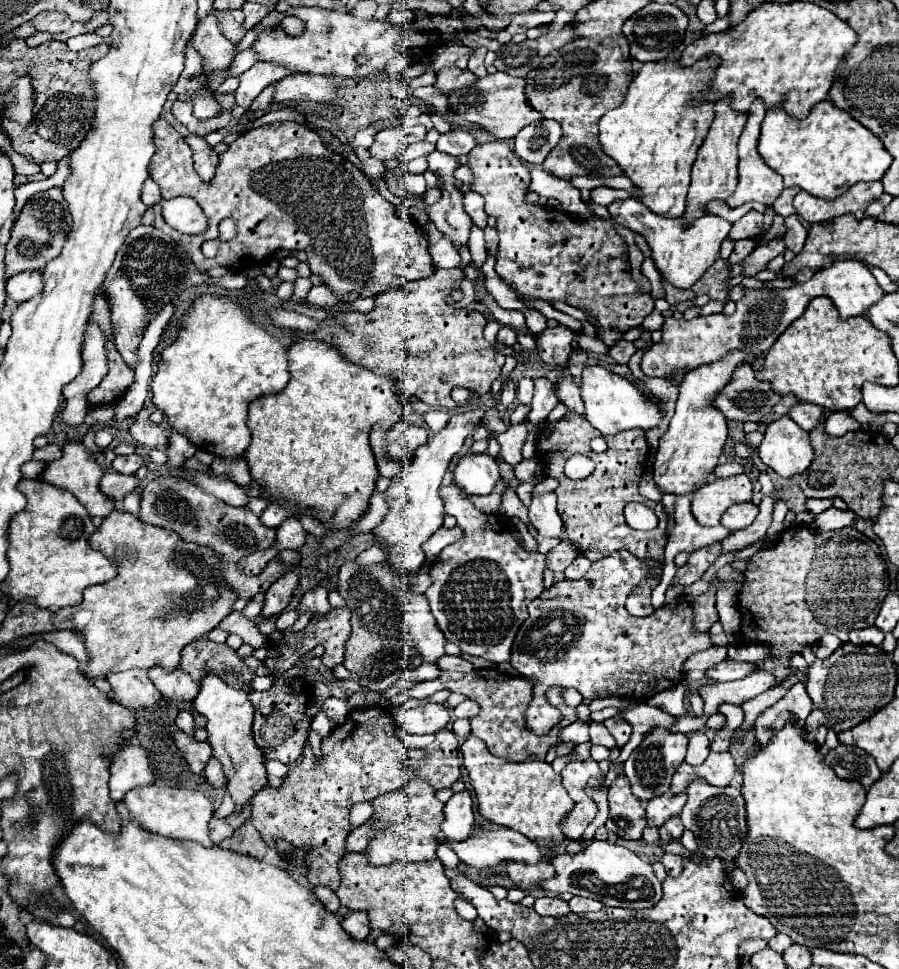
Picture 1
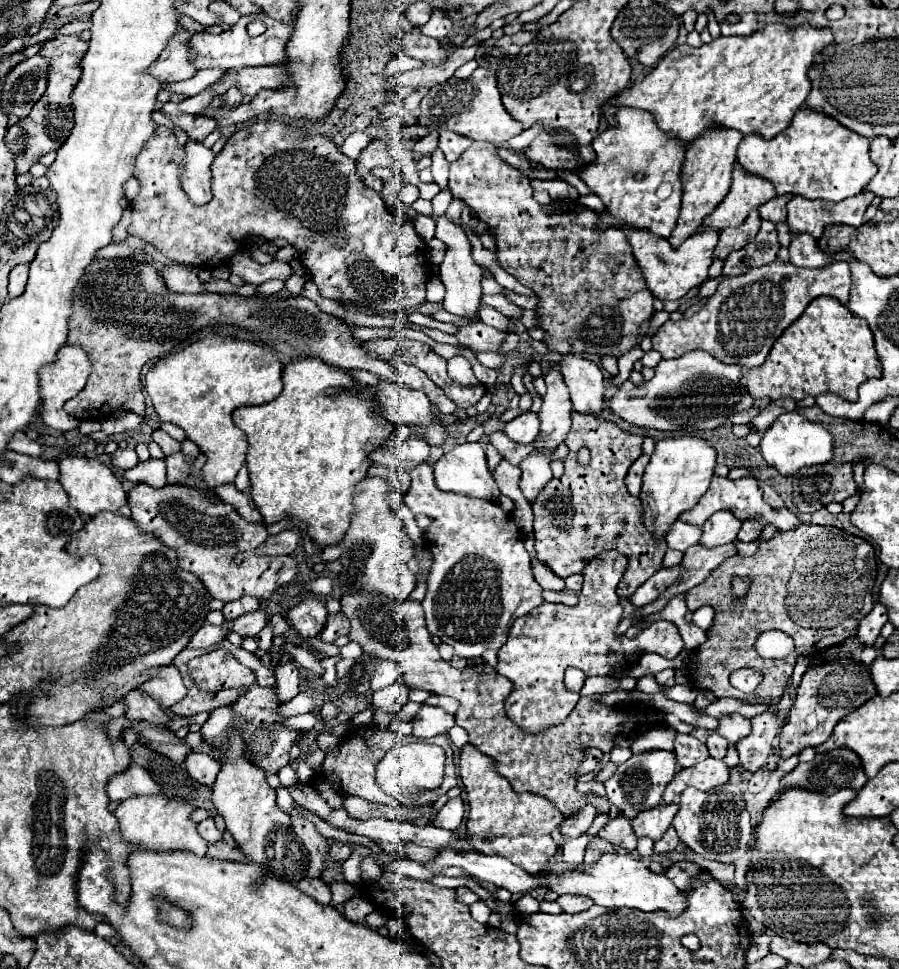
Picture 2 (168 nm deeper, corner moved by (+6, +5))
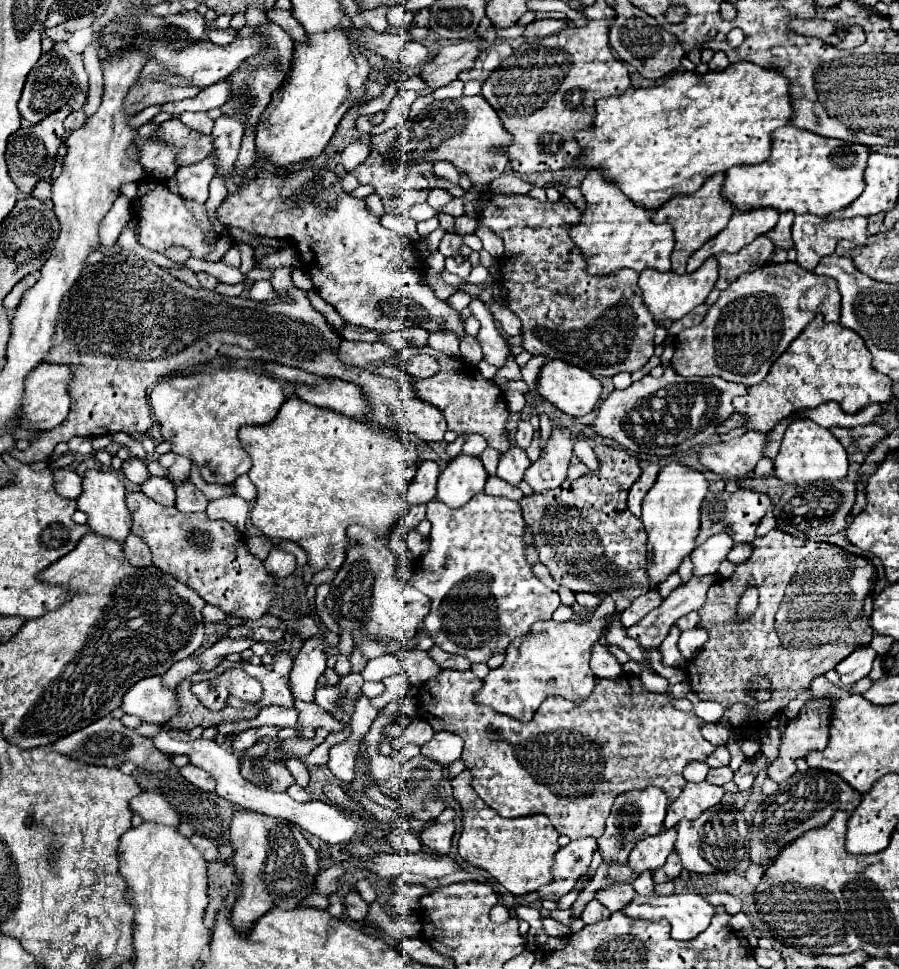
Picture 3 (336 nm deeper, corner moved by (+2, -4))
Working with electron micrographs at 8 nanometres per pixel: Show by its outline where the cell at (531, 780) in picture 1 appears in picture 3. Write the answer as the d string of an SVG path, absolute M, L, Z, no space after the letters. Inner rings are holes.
M468 770L460 772L452 780L452 790L454 790L454 800L472 802L472 806L462 812L462 834L458 840L458 854L468 864L490 872L490 876L514 896L536 892L540 886L546 886L554 880L550 868L554 864L554 854L560 850L558 846L560 834L546 816L536 814L536 816L508 820L496 814L490 820L482 820L484 802L472 790Z

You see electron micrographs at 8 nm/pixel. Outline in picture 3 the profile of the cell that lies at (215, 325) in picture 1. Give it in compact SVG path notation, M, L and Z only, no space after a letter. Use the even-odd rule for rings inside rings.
M212 370L206 374L168 378L168 384L156 384L150 394L152 412L160 424L162 438L172 442L172 452L188 456L192 464L198 466L200 476L212 484L232 484L238 476L250 470L250 456L238 442L238 430L242 426L262 426L268 424L268 416L276 416L286 396L278 378L270 374L256 374L250 370Z

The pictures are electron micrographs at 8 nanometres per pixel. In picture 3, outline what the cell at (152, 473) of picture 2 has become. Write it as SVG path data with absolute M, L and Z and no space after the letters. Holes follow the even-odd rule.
M152 476L148 482L144 482L142 492L146 496L150 496L154 502L162 504L162 506L174 506L174 502L176 502L174 484L170 480L166 480L166 478Z

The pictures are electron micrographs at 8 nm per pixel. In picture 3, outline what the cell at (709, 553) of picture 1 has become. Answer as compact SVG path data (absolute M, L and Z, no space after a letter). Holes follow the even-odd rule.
M648 590L646 594L638 596L638 598L632 600L632 604L620 614L620 622L622 622L622 626L624 626L624 628L630 628L632 624L640 622L650 610L658 608L660 602L662 602L662 598L660 598L658 590Z

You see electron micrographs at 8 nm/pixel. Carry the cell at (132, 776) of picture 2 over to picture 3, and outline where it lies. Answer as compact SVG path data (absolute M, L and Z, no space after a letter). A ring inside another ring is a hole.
M142 792L140 796L132 798L130 808L136 814L140 814L144 820L152 820L156 824L178 826L180 822L176 810L164 800L162 794L156 794L156 792Z

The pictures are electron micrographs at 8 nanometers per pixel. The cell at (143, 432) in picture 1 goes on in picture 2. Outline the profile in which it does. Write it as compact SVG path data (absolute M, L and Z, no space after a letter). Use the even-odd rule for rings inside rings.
M156 429L156 431L152 433L152 441L156 441L156 443L160 445L160 449L164 451L166 457L180 451L180 443L178 443L176 439L172 439L170 435L166 435L164 431L160 431L160 429Z

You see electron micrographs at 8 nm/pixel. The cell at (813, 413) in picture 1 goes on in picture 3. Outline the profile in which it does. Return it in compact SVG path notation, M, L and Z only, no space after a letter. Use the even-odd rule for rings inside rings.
M748 430L744 436L730 442L718 442L700 448L702 466L724 480L738 480L754 470L764 452L764 434Z

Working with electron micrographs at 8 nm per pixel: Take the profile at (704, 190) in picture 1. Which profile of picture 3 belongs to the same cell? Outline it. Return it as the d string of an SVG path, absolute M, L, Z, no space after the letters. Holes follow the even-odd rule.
M716 174L706 180L704 188L700 188L700 192L696 192L696 196L676 196L668 204L664 204L660 210L654 212L652 222L656 222L656 224L668 222L674 230L676 246L672 250L672 272L682 274L686 270L686 262L692 256L692 252L696 252L706 240L714 238L732 218L732 208L720 194L722 182L724 182L724 174Z

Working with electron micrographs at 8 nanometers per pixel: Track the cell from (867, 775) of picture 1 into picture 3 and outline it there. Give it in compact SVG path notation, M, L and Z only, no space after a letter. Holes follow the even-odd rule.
M814 768L792 774L786 782L778 786L774 794L766 796L764 802L756 808L756 814L750 824L748 858L754 864L762 866L762 870L766 870L774 856L780 854L780 848L786 848L786 844L800 838L804 832L824 826L838 810L852 814L854 808L860 804L860 798L862 794L844 784L844 780L838 774Z

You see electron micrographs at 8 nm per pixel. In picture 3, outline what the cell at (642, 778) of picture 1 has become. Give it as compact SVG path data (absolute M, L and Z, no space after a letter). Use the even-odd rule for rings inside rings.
M660 788L632 790L632 792L624 792L622 796L618 796L614 800L612 812L606 820L606 832L598 838L598 850L602 854L602 862L606 862L606 864L626 864L628 854L632 852L632 848L640 840L662 832L666 808L668 808L668 796Z

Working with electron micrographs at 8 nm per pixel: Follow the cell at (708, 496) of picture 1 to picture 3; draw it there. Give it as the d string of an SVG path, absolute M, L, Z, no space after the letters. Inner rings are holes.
M738 490L734 494L706 494L706 506L702 504L702 518L700 518L700 534L696 538L696 544L704 544L710 536L714 536L716 532L726 532L734 542L752 542L756 538L756 528L760 524L760 520L764 518L766 510L770 506L770 498L766 494L760 492L752 492L752 490Z

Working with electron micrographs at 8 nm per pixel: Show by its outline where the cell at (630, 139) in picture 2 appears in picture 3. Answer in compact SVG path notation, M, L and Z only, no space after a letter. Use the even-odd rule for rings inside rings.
M598 170L588 172L584 182L580 184L580 192L584 196L586 210L570 228L570 238L576 248L580 248L590 276L610 276L622 268L632 268L634 272L642 272L646 268L658 272L670 270L674 232L668 224L654 224L650 220L654 210L644 210L630 202L620 192L620 188L616 188L616 184L602 180Z

